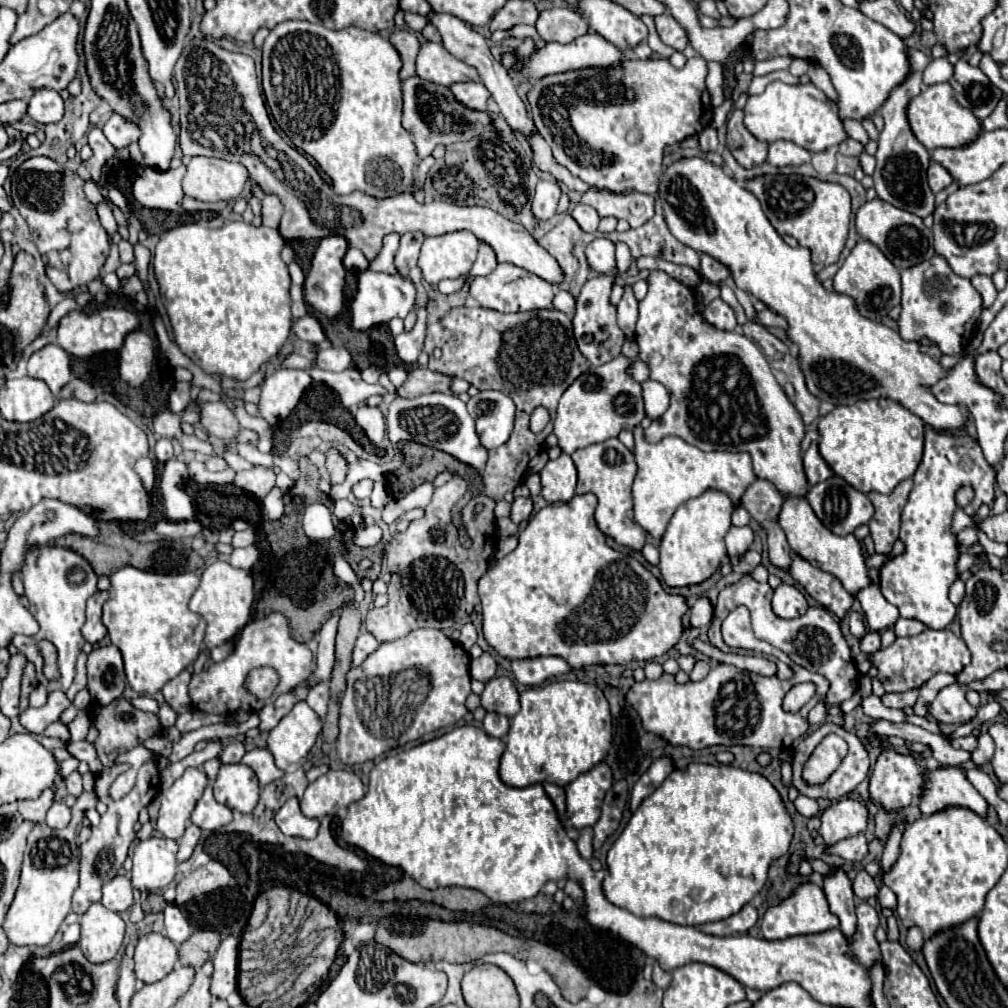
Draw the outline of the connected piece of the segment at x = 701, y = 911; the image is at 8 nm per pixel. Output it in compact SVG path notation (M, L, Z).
M690 763L684 771L674 769L666 777L666 781L650 797L646 797L640 803L640 807L632 813L626 829L620 833L620 837L614 841L614 845L608 851L608 875L602 881L604 895L610 903L624 907L638 917L658 917L658 919L674 923L674 925L702 925L702 923L710 923L710 921L720 921L720 919L736 915L746 903L750 903L758 895L758 891L764 887L764 883L768 879L770 863L788 853L792 835L794 835L792 817L790 817L780 793L764 775L750 773L750 771L744 771L738 767L730 767L730 765Z

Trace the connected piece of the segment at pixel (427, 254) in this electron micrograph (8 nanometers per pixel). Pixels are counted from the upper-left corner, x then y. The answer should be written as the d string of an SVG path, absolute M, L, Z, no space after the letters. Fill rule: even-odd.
M466 231L426 237L418 261L424 281L436 285L442 279L466 275L478 255L478 245L478 239Z

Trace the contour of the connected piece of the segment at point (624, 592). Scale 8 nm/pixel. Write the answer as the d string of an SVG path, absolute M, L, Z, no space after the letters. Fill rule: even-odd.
M584 493L570 503L548 505L540 509L518 537L518 547L486 571L478 583L478 593L484 611L484 637L498 655L508 659L526 659L542 655L558 655L570 667L618 663L626 665L632 659L652 661L672 649L682 633L682 615L688 611L688 601L682 595L666 593L660 581L636 559L608 547L606 535L594 521L596 495ZM624 623L634 623L624 633Z

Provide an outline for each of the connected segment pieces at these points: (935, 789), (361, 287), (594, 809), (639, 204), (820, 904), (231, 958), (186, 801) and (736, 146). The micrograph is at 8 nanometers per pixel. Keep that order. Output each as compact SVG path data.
M938 767L932 771L930 779L924 779L924 789L920 795L922 815L936 813L948 805L960 805L972 809L978 815L986 815L986 801L966 779L958 767Z
M360 271L358 273L358 289L352 295L352 299L358 301L360 307L360 331L370 329L372 325L388 323L394 317L406 319L410 311L414 311L416 305L416 285L402 273L376 273L376 271Z
M606 761L598 763L578 779L568 783L566 789L566 817L564 825L582 829L600 819L600 807L606 791L612 787L612 769Z
M590 187L580 201L592 205L600 217L612 215L616 219L626 219L632 229L644 225L654 215L654 197L644 193L616 195L610 189Z
M808 881L808 883L800 883L792 891L792 895L788 899L784 899L782 903L770 907L764 913L760 929L762 929L764 939L786 939L786 937L792 937L792 935L806 935L806 933L828 931L828 929L838 927L838 923L840 923L838 917L828 907L824 891L816 883Z
M234 935L224 937L214 955L214 975L210 984L212 995L226 999L232 991L238 989L238 953L240 939Z
M186 769L180 779L174 781L170 789L160 791L160 815L158 815L158 831L168 839L180 839L186 823L190 821L190 813L202 797L202 791L208 783L208 777L202 769Z
M734 109L728 117L728 139L726 145L730 147L732 155L742 167L754 167L766 161L768 143L756 139L742 123L744 113L740 109Z

